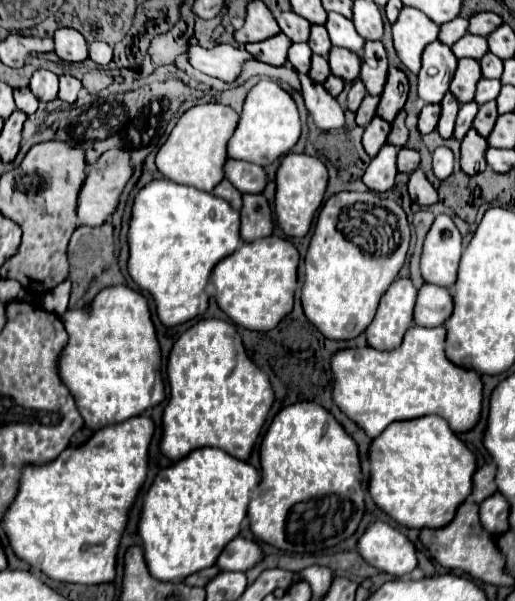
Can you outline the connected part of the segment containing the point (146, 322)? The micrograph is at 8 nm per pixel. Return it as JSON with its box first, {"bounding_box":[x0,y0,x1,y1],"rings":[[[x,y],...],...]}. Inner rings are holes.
{"bounding_box":[60,285,166,431],"rings":[[[116,285],[102,289],[92,307],[86,309],[68,309],[61,317],[66,331],[70,333],[70,341],[60,357],[60,377],[70,393],[76,397],[78,409],[86,421],[86,427],[98,431],[106,425],[122,423],[130,417],[142,415],[146,409],[156,407],[166,399],[164,379],[162,379],[162,355],[160,343],[156,339],[156,327],[150,317],[148,299],[126,285]]]}

